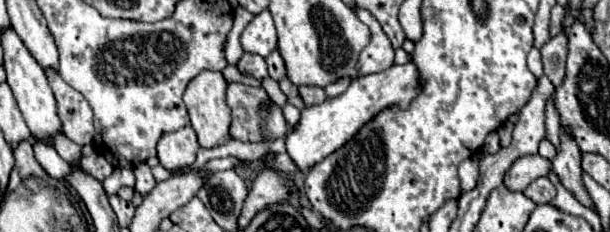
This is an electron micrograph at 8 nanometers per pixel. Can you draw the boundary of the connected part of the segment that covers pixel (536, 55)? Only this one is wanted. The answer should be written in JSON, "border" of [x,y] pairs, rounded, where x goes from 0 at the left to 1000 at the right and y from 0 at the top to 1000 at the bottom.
{"border":[[[874,203],[864,241],[864,280],[867,302],[882,341],[885,332],[885,310],[890,310],[890,280],[887,263],[885,216]]]}

